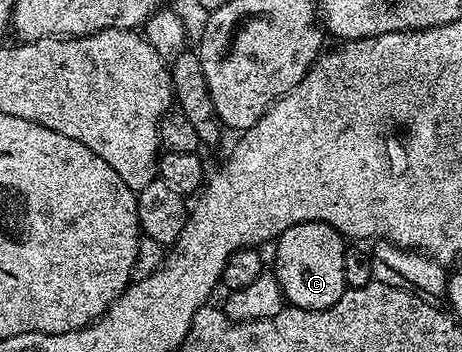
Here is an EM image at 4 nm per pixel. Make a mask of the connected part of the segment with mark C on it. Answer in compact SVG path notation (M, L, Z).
M300 222L278 236L272 247L271 273L277 278L289 306L322 310L331 308L331 304L345 295L347 287L343 276L343 256L346 245L342 234L325 222Z

